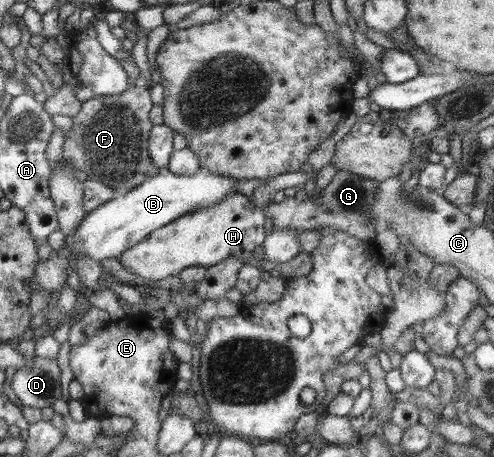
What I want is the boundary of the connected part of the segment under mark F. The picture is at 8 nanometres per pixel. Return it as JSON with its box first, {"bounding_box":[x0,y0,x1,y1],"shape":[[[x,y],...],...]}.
{"bounding_box":[61,83,159,193],"shape":[[[140,83],[117,95],[93,96],[80,103],[72,125],[64,135],[61,157],[74,169],[83,171],[86,179],[111,187],[113,193],[124,193],[157,175],[159,169],[148,156],[148,133],[151,122],[147,113],[152,103],[149,89]]]}

